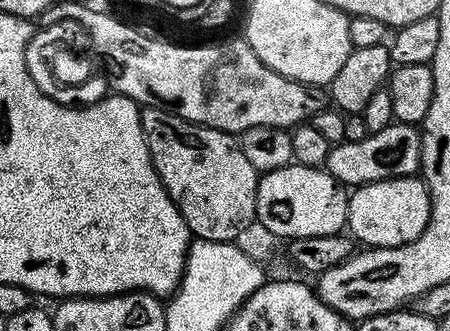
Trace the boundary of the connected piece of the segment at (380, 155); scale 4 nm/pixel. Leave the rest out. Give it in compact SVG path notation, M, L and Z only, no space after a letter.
M393 122L386 126L386 130L369 132L362 142L344 139L340 144L332 145L326 171L345 186L396 180L399 176L416 176L420 172L420 132L411 124Z

